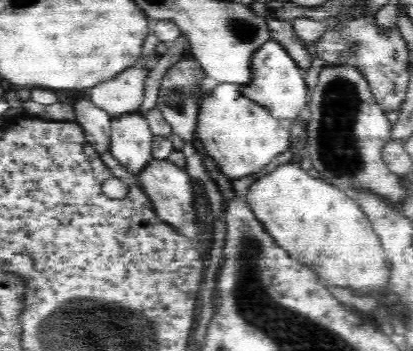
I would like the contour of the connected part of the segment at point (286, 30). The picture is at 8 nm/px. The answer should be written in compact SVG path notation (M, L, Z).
M265 17L265 26L267 26L269 39L276 41L281 47L285 48L287 54L295 60L295 63L303 71L306 71L311 66L309 53L305 52L299 36L295 34L290 23Z

